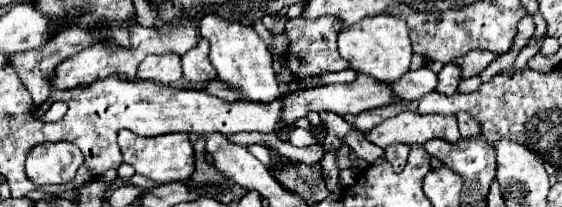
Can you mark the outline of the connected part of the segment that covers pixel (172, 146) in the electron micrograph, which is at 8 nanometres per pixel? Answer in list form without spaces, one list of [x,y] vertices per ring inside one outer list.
[[[120,131],[118,145],[124,155],[124,163],[130,163],[136,169],[136,173],[150,177],[156,183],[186,181],[194,173],[194,147],[190,135],[168,133],[158,137],[140,137],[132,131]]]

